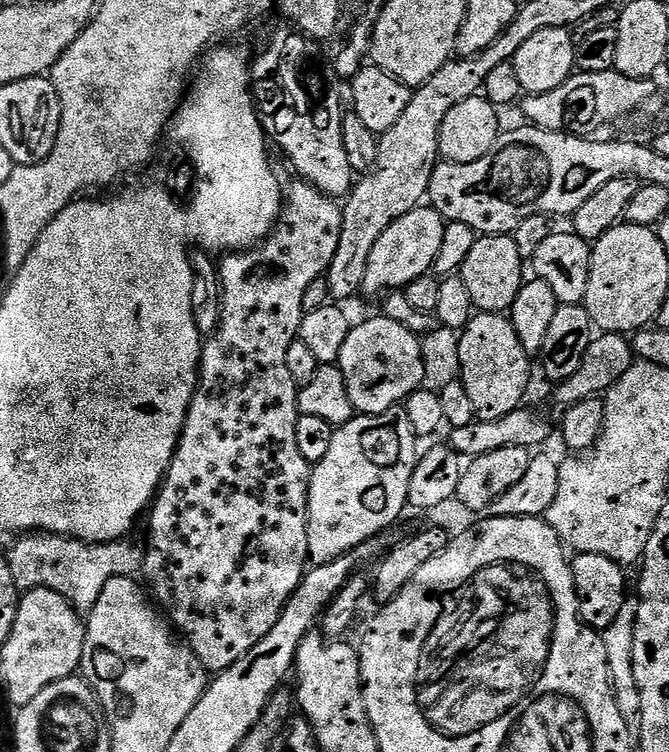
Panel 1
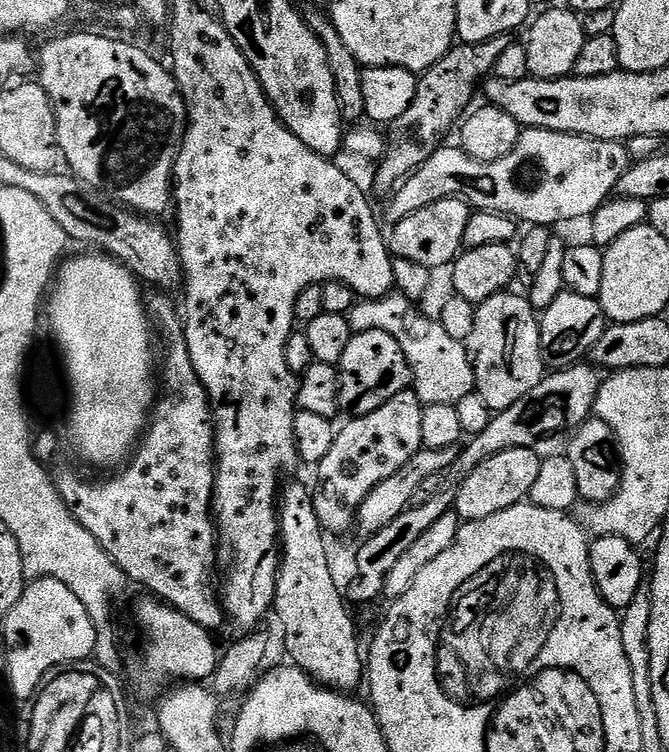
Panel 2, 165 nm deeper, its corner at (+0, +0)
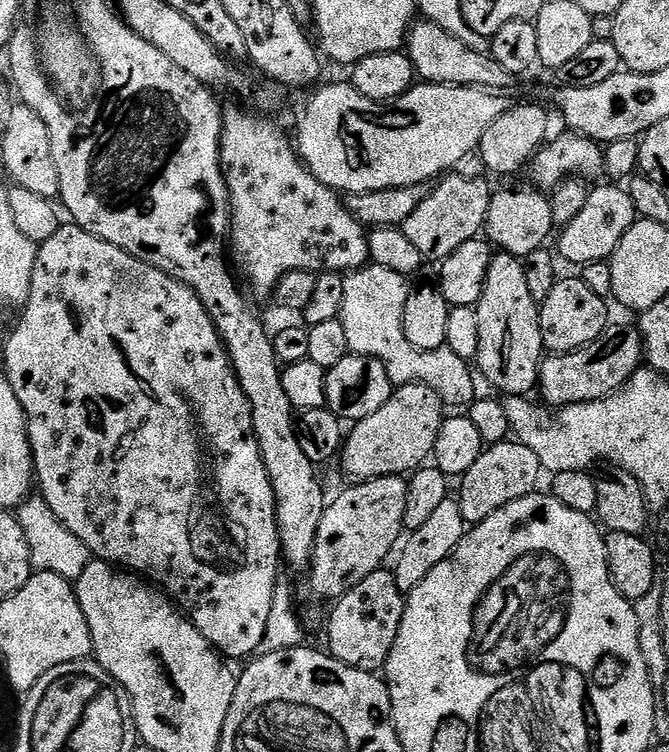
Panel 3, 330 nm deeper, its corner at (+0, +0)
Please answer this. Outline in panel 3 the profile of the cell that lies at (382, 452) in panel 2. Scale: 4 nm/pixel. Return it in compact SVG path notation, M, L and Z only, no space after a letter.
M429 384L399 385L382 410L351 425L338 464L344 467L345 474L352 482L383 476L407 477L431 457L438 430L445 419L446 405Z

